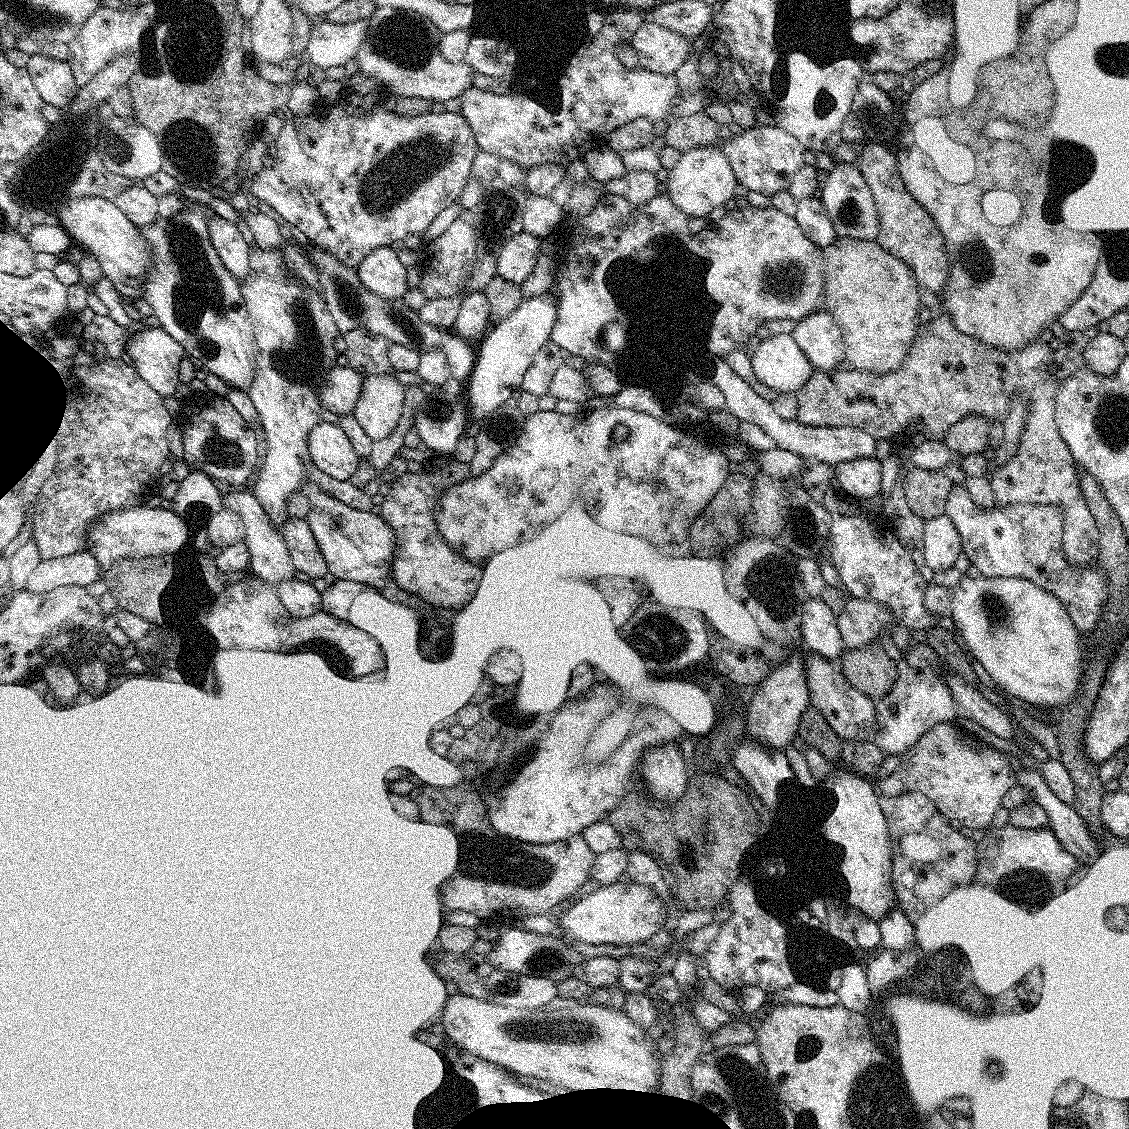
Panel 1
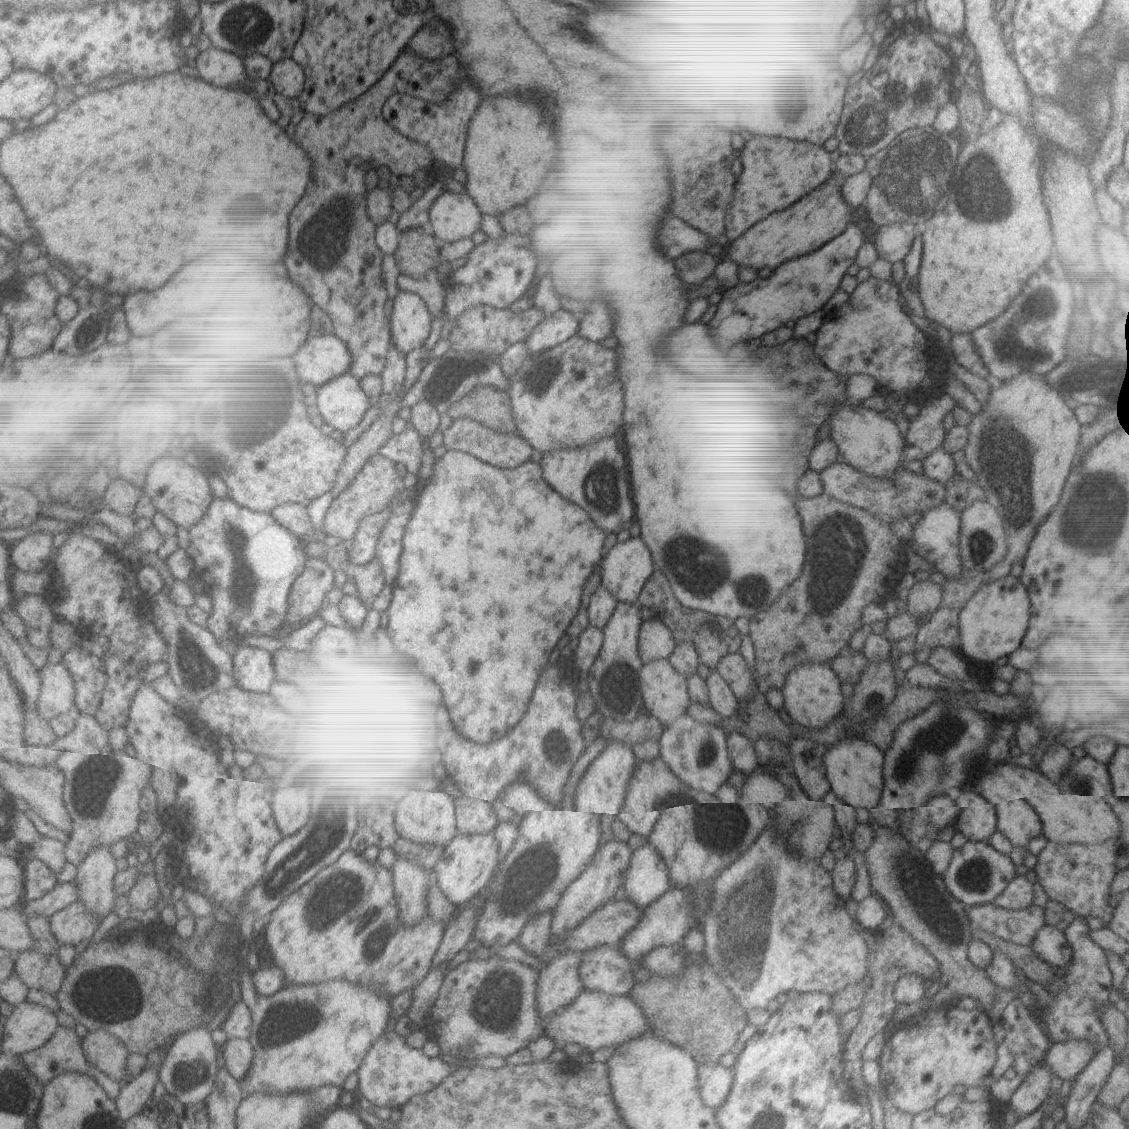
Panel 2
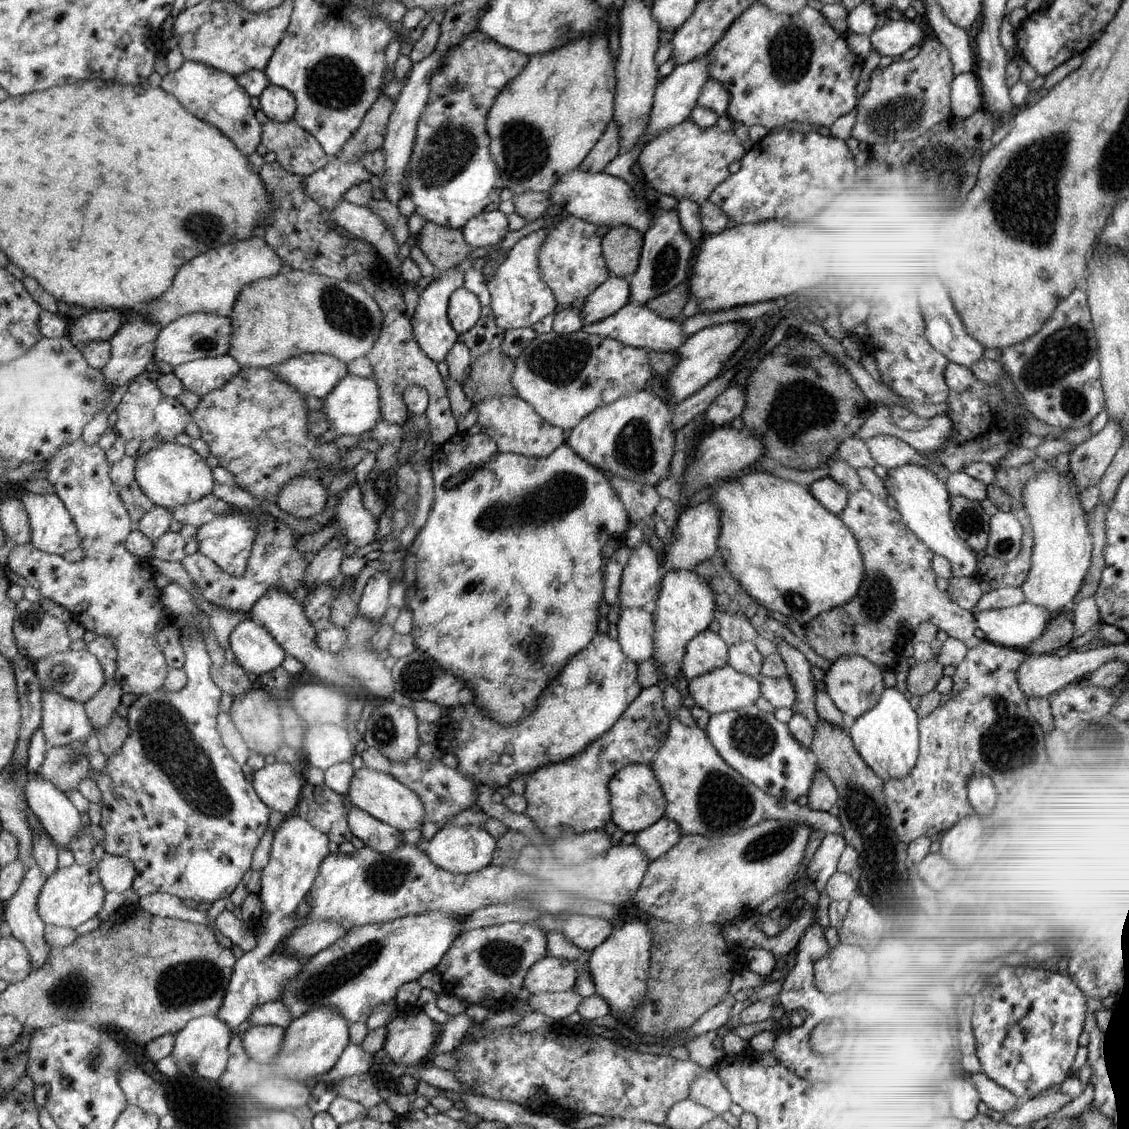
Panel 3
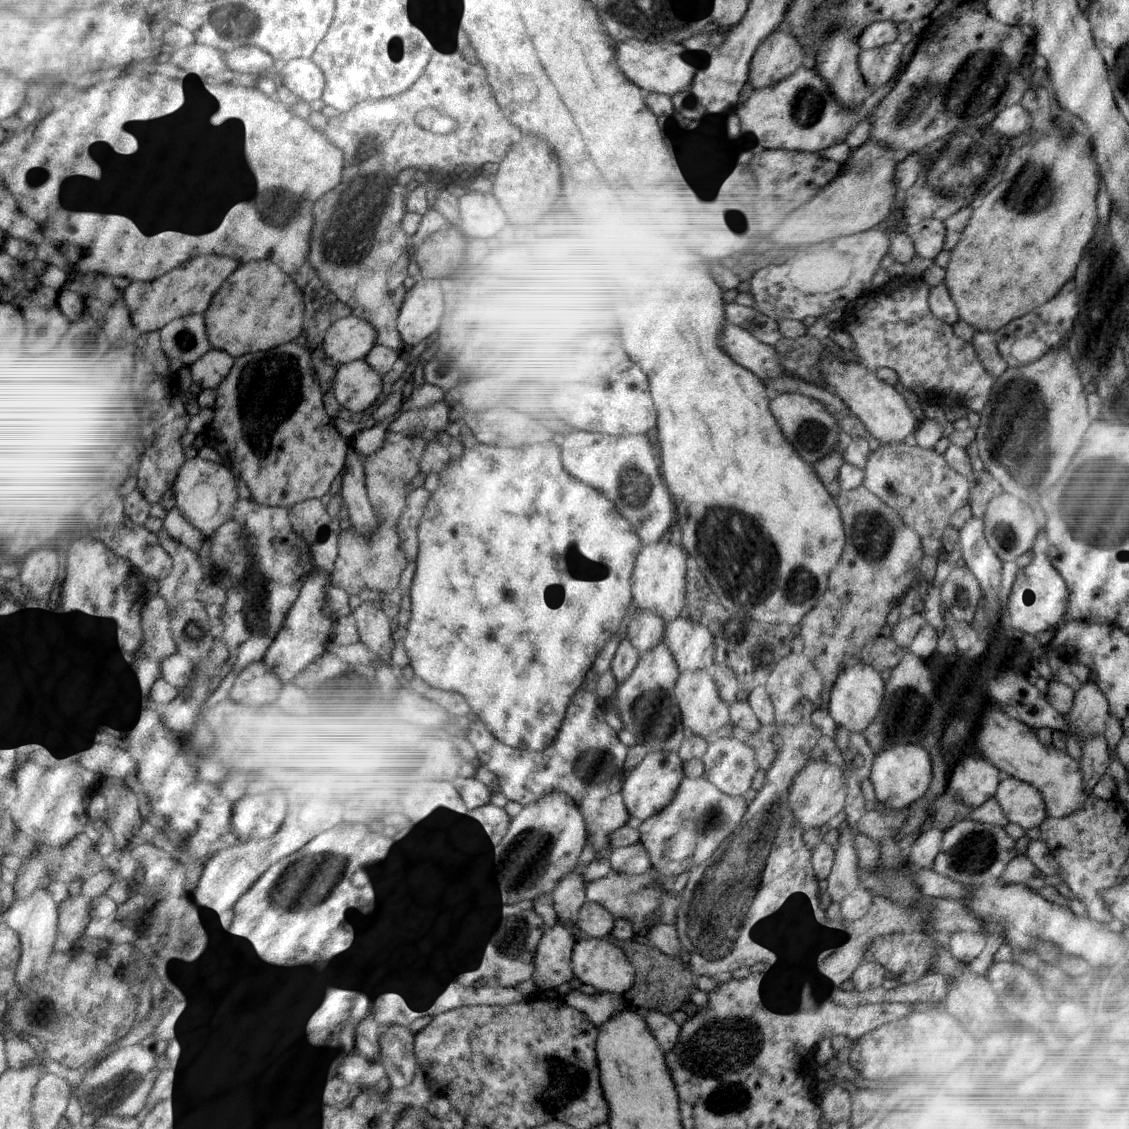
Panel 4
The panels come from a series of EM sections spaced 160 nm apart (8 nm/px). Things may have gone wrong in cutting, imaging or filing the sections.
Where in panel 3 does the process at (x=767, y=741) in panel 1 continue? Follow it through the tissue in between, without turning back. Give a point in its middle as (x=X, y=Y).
(x=635, y=326)

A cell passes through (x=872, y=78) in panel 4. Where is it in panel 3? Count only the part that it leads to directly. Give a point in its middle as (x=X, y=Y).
(x=893, y=38)

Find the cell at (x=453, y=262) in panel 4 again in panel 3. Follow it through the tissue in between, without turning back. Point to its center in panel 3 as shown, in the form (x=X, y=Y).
(x=445, y=247)

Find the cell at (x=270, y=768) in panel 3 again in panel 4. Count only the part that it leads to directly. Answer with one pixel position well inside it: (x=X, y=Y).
(x=260, y=815)

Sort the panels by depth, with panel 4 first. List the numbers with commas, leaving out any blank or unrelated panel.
4, 2, 1, 3

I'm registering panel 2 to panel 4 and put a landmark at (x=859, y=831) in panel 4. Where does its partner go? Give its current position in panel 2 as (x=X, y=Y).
(x=869, y=843)

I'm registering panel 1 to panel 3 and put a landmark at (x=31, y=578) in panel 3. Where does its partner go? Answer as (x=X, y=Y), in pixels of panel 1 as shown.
(x=614, y=24)

